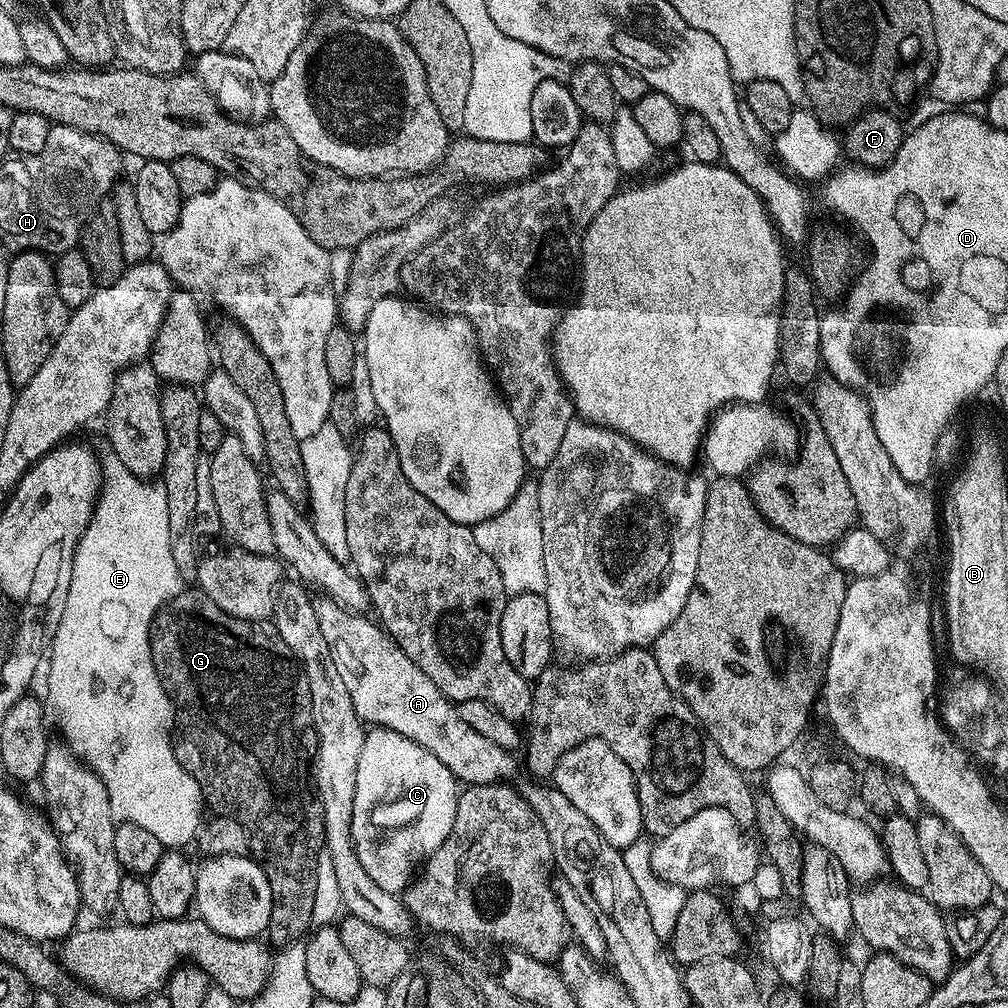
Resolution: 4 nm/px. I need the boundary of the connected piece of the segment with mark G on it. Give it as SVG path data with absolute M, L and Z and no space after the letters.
M181 590L175 598L169 600L156 613L150 630L150 650L158 678L162 684L168 684L166 694L176 696L176 701L172 703L172 706L176 711L174 716L174 747L178 762L192 775L194 782L198 782L200 793L204 795L205 805L215 815L234 818L248 832L251 859L260 865L260 869L263 870L270 882L272 909L270 910L266 940L273 949L285 949L288 945L301 941L313 927L311 915L313 913L314 892L317 889L318 856L325 847L324 815L314 791L313 781L310 779L314 772L316 727L312 721L312 699L310 698L308 679L304 673L304 665L300 663L294 650L290 650L290 646L286 646L286 642L282 642L282 638L271 623L234 618L218 606L214 606L214 602L210 602L210 598L199 590Z

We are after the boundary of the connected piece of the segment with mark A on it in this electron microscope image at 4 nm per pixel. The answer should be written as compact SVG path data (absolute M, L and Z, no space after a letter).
M320 598L315 601L316 613L318 614L318 626L322 626L322 638L326 638L326 646L330 646L330 654L334 658L334 666L338 666L338 674L342 674L342 682L346 685L346 691L350 693L350 702L354 702L354 710L360 715L361 721L365 725L375 726L377 728L389 728L398 734L402 734L406 738L410 738L410 742L418 742L418 746L422 746L426 750L430 750L430 754L434 754L434 758L438 758L438 762L442 762L442 766L446 766L452 775L456 777L461 785L469 784L498 784L501 782L511 781L512 775L516 772L516 760L511 751L502 746L494 746L494 742L489 742L487 738L482 738L482 734L478 734L478 730L473 730L468 723L462 722L462 714L459 707L453 701L446 698L446 694L442 694L442 690L438 690L438 686L434 686L434 682L430 682L430 678L426 678L426 674L422 674L422 670L418 670L418 666L414 666L414 662L410 662L410 658L401 648L393 642L392 637L384 631L379 623L367 620L369 617L364 614L353 614L351 611L345 610L339 604L335 604L333 600Z

